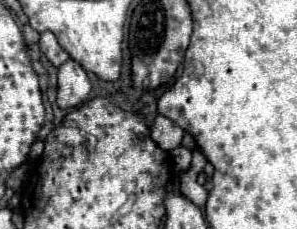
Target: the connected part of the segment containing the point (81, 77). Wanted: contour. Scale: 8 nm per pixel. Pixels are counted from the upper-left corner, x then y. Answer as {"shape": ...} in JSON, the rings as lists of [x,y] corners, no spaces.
{"shape":[[[73,59],[65,61],[59,67],[57,79],[59,79],[59,83],[57,83],[57,105],[59,105],[59,109],[77,107],[91,93],[91,83],[89,83],[87,73]]]}

